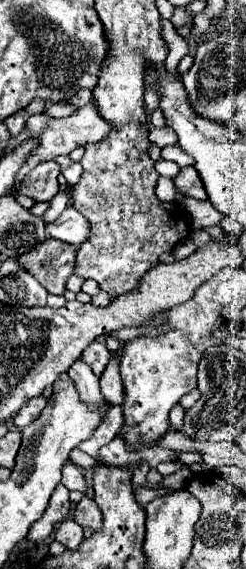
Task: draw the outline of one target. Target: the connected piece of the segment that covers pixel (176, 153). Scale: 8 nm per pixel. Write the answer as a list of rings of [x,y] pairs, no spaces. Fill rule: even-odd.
[[[166,147],[166,149],[162,149],[162,157],[170,159],[170,161],[176,161],[178,165],[192,165],[194,163],[192,157],[186,155],[180,147]]]

